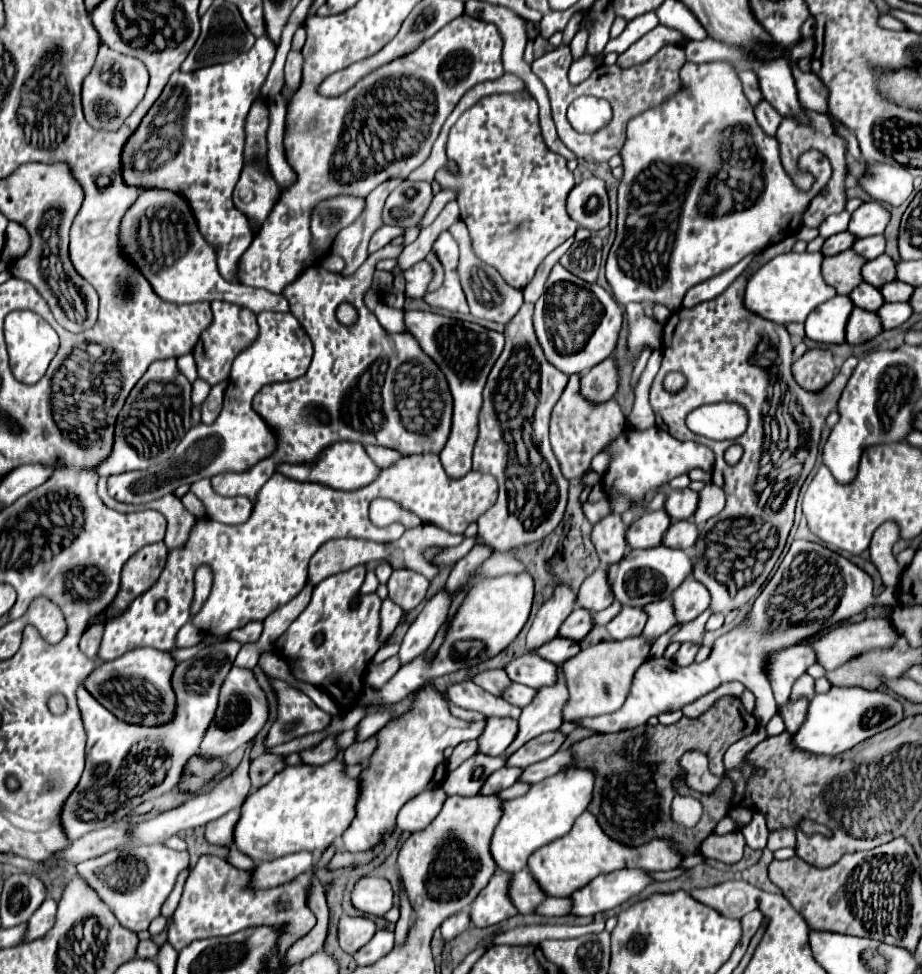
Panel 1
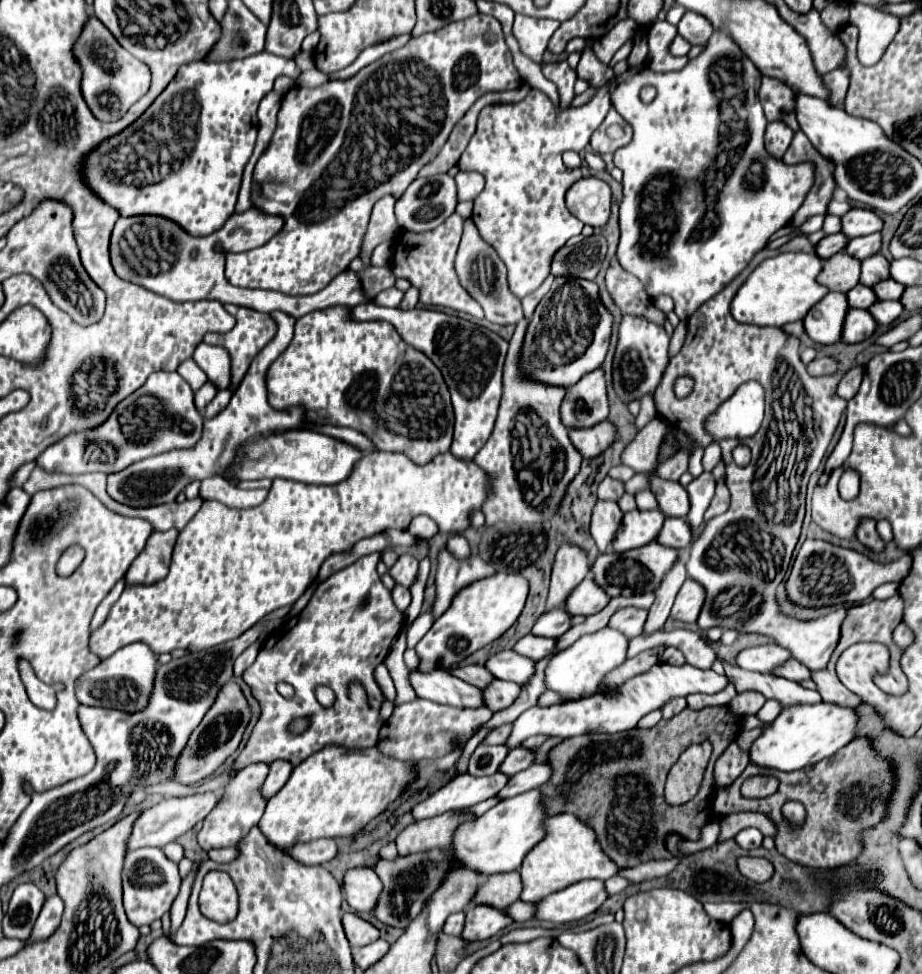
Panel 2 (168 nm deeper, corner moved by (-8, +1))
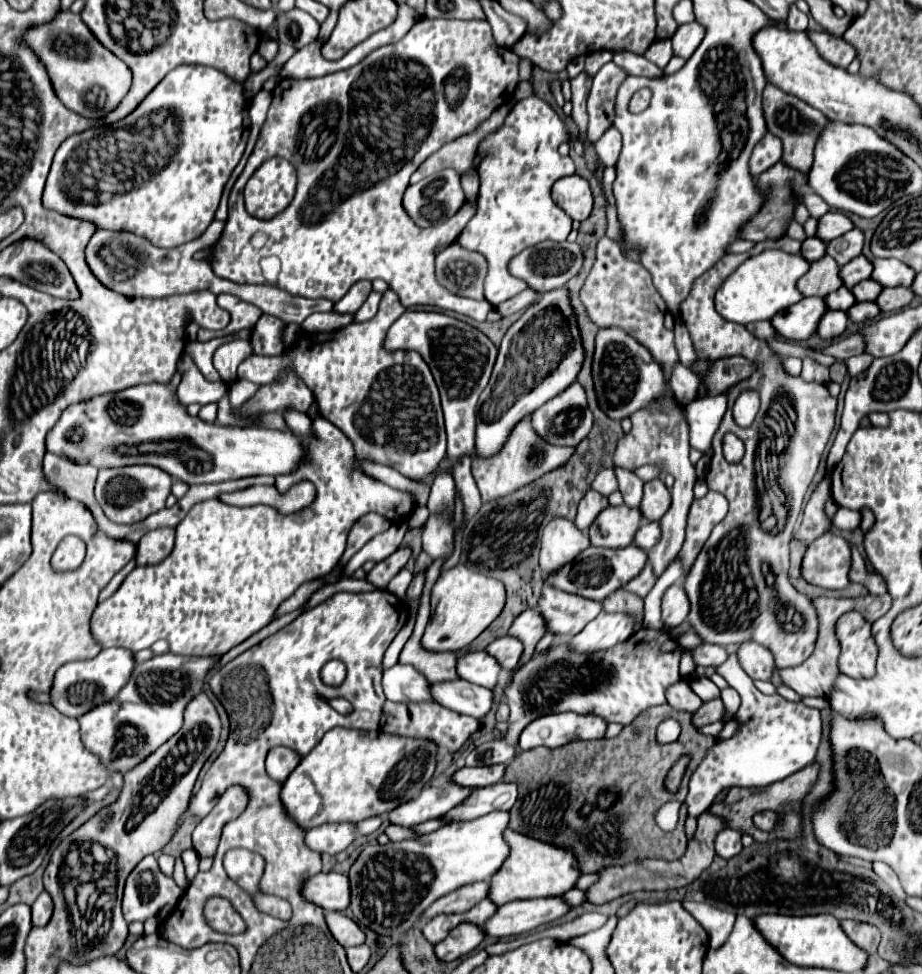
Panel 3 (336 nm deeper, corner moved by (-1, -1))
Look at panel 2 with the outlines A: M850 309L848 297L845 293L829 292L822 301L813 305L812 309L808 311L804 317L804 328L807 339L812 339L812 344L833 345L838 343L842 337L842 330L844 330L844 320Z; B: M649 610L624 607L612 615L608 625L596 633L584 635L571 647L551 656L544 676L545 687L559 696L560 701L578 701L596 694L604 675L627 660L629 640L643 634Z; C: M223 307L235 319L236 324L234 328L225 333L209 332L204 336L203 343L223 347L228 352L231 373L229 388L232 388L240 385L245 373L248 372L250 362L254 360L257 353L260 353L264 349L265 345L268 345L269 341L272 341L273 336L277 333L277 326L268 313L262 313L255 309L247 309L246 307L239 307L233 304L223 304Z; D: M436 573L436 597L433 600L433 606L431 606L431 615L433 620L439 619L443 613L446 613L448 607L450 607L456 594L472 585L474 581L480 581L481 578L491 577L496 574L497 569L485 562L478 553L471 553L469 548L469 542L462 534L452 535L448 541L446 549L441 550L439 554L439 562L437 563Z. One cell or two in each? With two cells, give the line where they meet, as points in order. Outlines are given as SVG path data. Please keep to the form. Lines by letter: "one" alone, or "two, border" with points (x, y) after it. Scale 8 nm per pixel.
A: one
B: two, border (607, 626), (617, 629), (628, 640)
C: one
D: two, border (445, 549), (458, 559), (468, 558), (471, 553)

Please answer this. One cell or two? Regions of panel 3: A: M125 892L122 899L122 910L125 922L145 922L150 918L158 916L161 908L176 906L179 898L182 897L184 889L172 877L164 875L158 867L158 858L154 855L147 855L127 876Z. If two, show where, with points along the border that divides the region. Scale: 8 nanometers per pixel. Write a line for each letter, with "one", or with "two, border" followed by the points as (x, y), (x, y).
A: one

